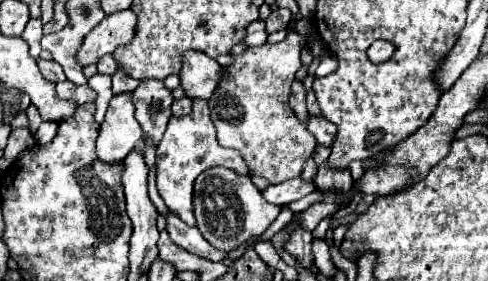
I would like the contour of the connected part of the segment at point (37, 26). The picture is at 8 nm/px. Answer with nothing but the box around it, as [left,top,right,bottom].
[21,19,43,57]

